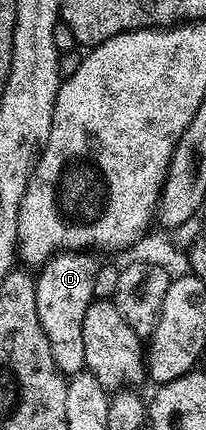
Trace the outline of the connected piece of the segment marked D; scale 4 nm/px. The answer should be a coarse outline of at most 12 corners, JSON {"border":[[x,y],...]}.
{"border":[[51,256],[36,281],[38,322],[65,377],[85,371],[82,318],[101,261]]}

